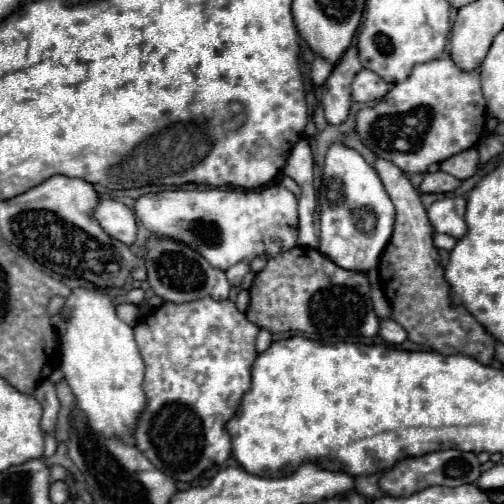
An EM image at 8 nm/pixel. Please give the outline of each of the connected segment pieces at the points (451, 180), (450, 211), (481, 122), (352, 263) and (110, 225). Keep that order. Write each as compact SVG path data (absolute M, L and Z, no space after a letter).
M438 170L434 174L426 174L424 182L420 184L420 190L422 192L438 192L438 194L442 194L442 192L454 192L458 186L460 186L458 178Z
M446 196L442 200L436 200L428 208L428 220L436 232L450 234L458 240L468 230L468 226L464 224L464 212L466 212L464 196Z
M438 58L438 60L432 60L432 62L424 62L424 64L416 64L416 68L412 70L412 74L404 80L404 82L398 82L394 84L386 96L382 100L378 100L374 106L366 106L362 110L358 110L356 114L356 134L358 138L362 140L362 144L366 148L370 148L376 156L392 162L394 166L398 166L402 172L410 172L410 174L416 174L416 172L426 172L430 164L434 162L444 162L446 158L458 154L458 152L464 152L472 146L478 144L478 140L484 136L484 130L486 130L486 104L484 104L484 96L482 96L482 90L480 90L480 74L478 72L462 72L460 68L456 68L456 64L450 60L450 58Z
M340 142L330 144L324 162L324 176L320 186L320 246L318 252L328 256L336 266L354 272L370 272L378 266L392 228L394 204L388 200L376 170L358 154Z
M100 200L94 218L100 222L100 226L114 238L124 244L132 244L136 240L136 220L132 208L128 208L122 202L116 200Z

